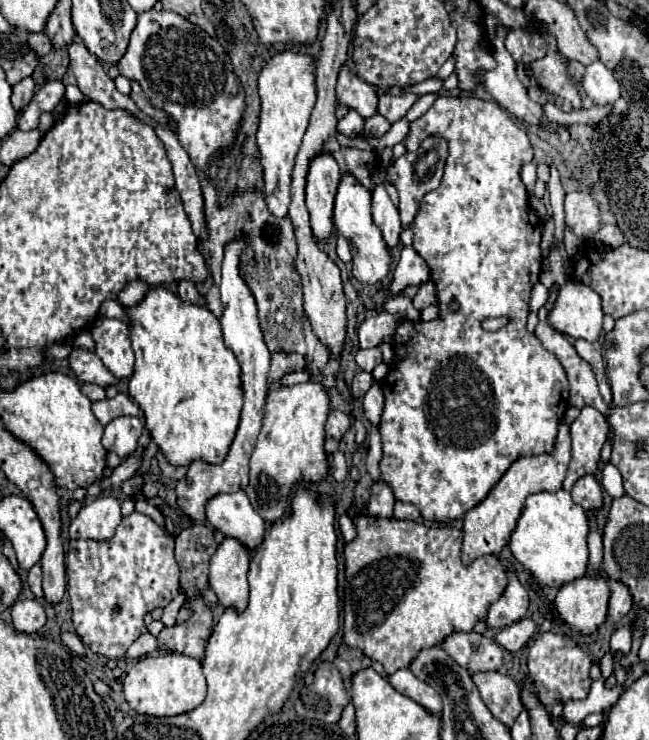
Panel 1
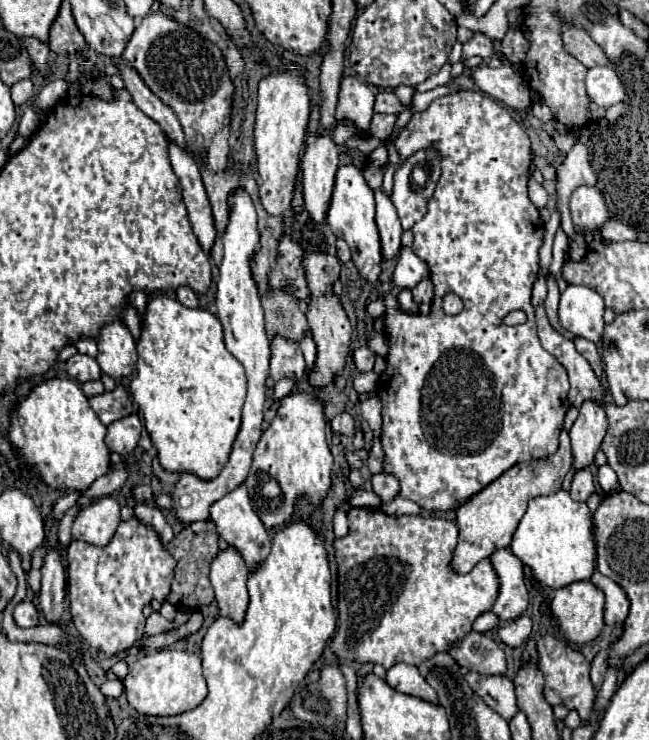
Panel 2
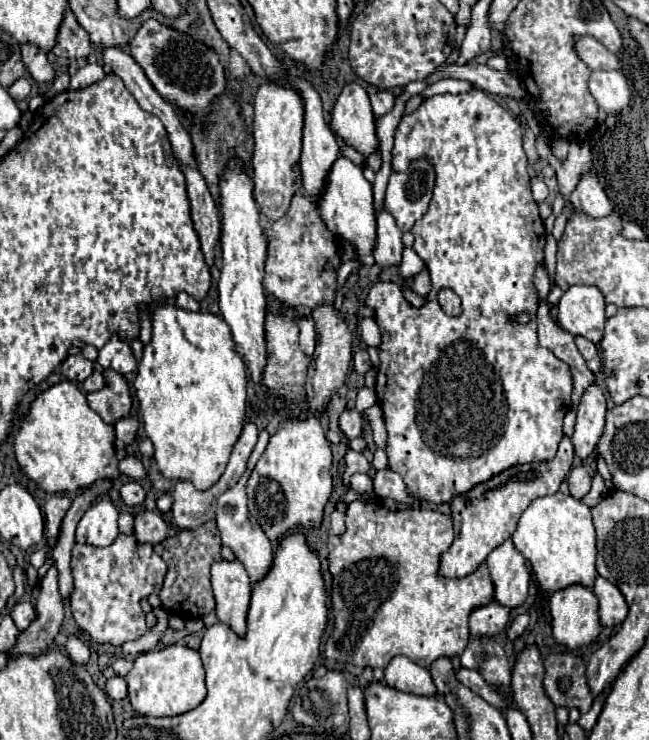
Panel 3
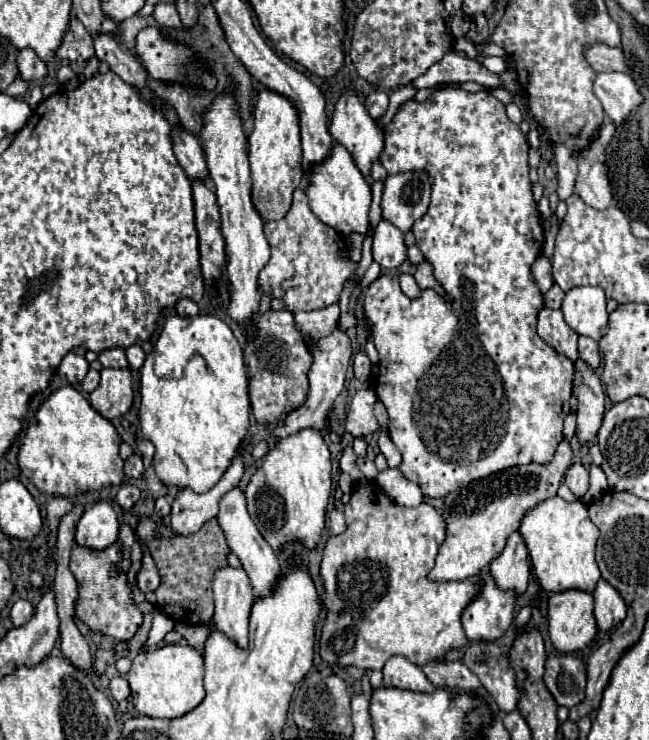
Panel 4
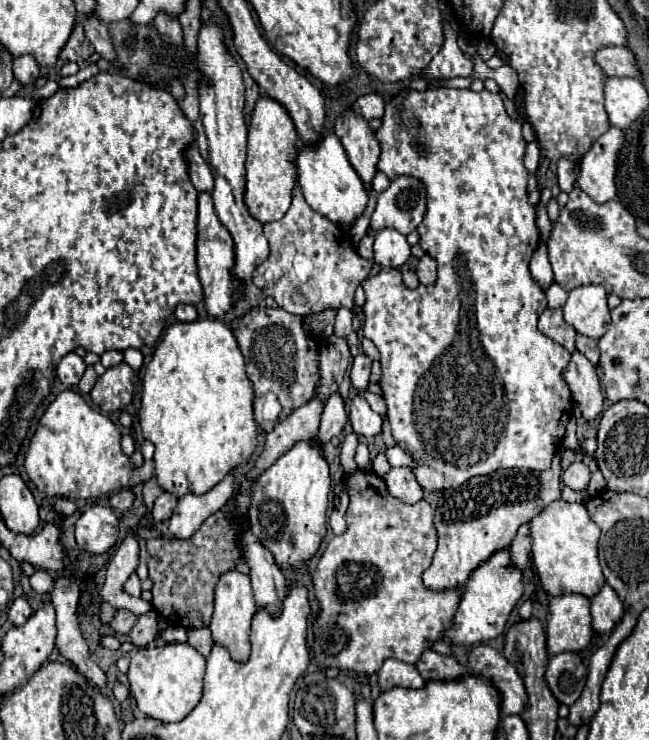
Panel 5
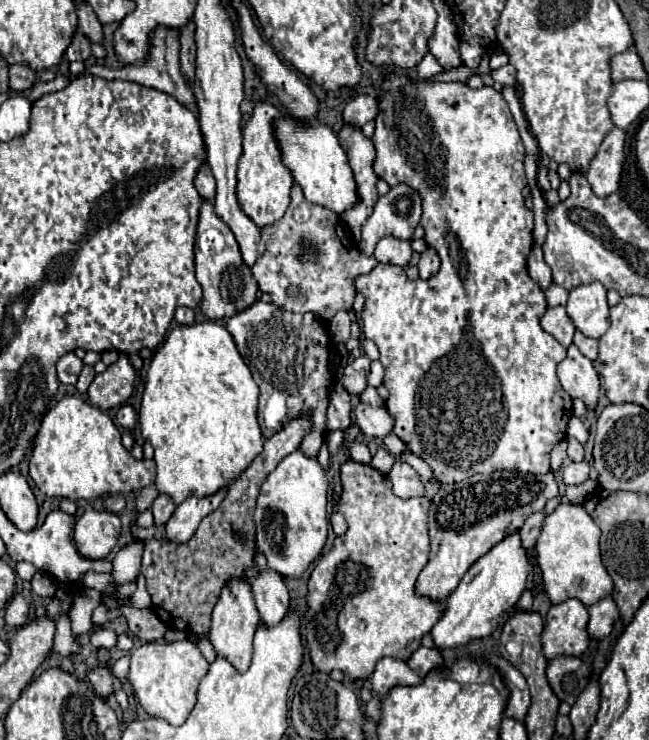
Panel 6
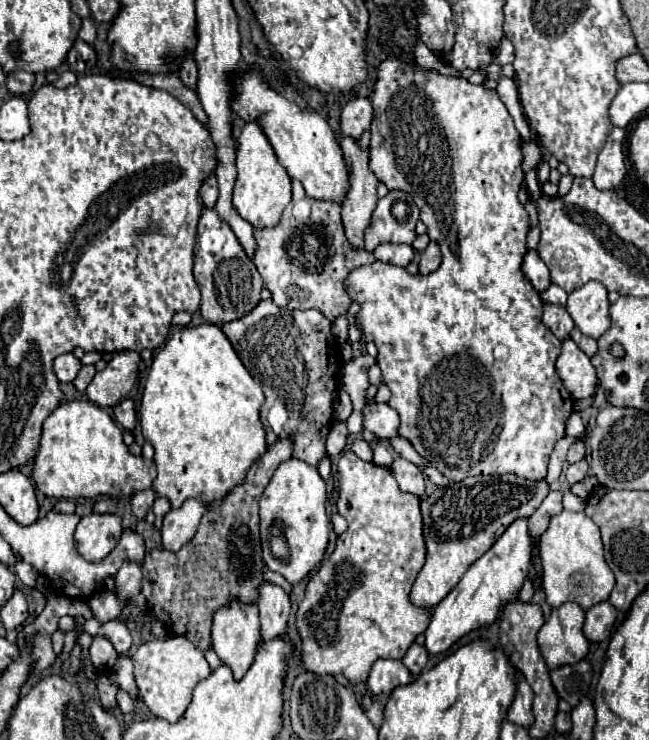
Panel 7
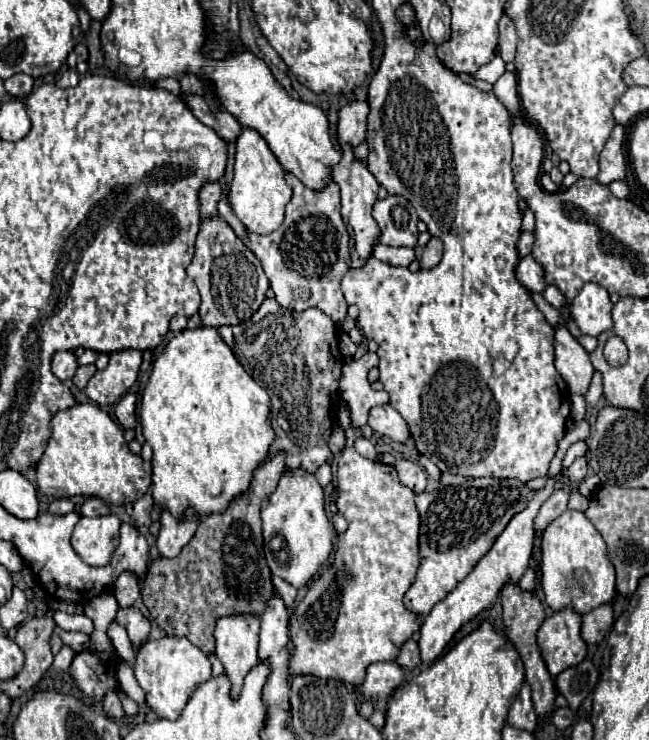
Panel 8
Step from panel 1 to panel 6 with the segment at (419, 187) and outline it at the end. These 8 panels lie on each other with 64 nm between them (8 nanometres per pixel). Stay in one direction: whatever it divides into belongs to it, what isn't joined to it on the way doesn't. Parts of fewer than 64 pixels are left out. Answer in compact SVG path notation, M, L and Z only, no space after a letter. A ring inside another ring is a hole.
M398 184L386 196L378 198L372 216L366 220L362 228L362 240L358 244L360 252L372 256L374 246L384 236L412 240L414 228L420 222L420 214L422 214L422 204L418 192L412 192L412 188L408 188L406 184ZM402 200L408 202L406 212L398 212L396 208L398 202Z

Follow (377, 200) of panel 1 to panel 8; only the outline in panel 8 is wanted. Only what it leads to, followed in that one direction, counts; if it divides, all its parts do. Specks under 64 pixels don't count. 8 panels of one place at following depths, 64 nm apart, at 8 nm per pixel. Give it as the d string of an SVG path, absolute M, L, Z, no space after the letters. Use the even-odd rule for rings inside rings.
M378 244L374 248L374 258L390 266L408 266L414 260L414 250L412 248L388 248L384 244Z

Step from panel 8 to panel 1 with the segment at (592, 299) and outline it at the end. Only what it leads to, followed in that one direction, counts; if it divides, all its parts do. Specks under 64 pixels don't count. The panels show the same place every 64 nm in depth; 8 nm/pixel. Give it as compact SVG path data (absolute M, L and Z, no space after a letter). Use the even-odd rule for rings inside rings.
M568 280L564 288L560 288L558 300L556 300L556 308L550 312L548 322L554 330L564 332L572 338L584 338L588 342L596 342L600 338L602 332L602 300L596 292L592 292L588 286L576 282L576 280Z

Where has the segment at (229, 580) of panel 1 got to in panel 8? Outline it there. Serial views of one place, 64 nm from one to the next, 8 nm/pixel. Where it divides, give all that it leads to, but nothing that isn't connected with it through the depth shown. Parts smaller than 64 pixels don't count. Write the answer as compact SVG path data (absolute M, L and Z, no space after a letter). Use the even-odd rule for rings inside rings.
M226 616L216 624L214 654L230 678L232 700L240 696L244 676L258 664L258 632L260 620L256 616Z

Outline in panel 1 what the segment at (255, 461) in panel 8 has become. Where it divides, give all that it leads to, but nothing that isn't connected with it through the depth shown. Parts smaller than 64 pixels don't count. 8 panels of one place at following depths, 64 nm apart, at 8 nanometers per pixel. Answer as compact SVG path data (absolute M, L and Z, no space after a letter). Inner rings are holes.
M164 286L150 288L138 306L126 310L136 354L128 390L144 412L152 440L172 466L190 466L196 460L220 464L238 430L244 388L240 364L224 346L218 318L206 306L186 304Z

